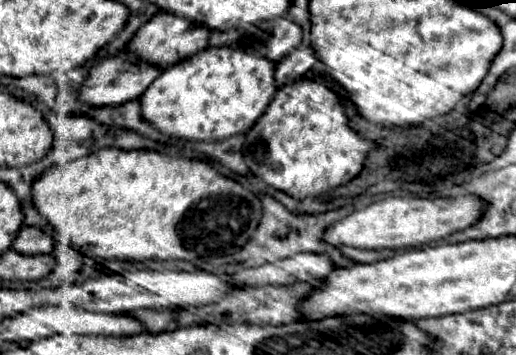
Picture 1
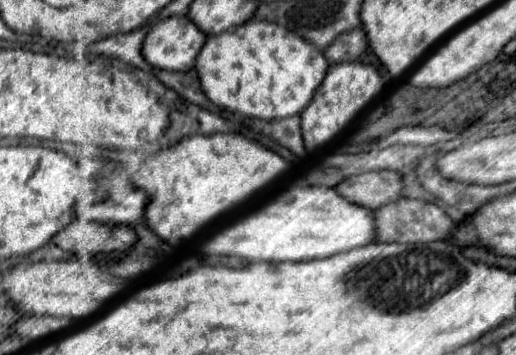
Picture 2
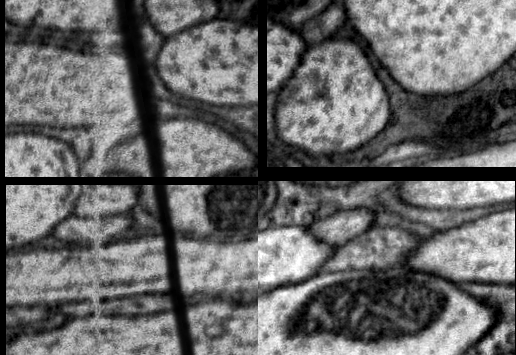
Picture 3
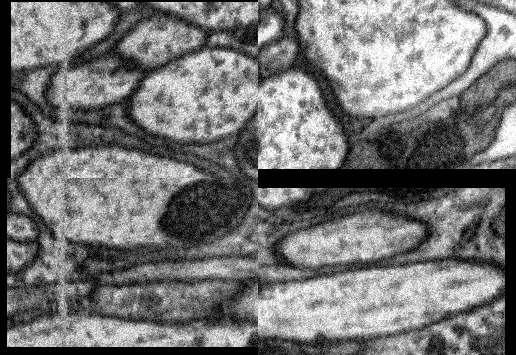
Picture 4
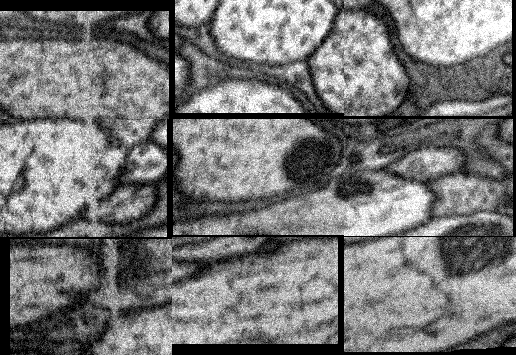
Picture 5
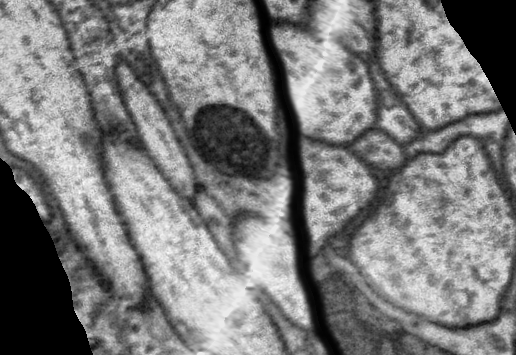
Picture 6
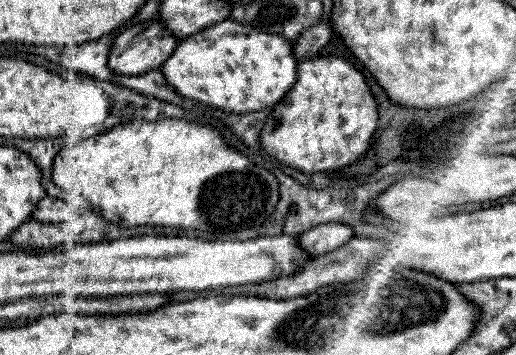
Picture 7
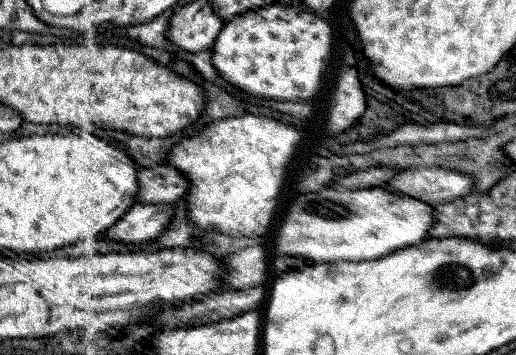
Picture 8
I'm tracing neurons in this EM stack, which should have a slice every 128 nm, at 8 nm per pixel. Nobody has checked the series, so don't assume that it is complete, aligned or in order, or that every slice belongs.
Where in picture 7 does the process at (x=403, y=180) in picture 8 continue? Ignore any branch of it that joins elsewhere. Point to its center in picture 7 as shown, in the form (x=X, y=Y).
(x=321, y=240)

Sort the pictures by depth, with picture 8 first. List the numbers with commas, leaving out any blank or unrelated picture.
8, 5, 2, 3, 7, 1, 4, 6

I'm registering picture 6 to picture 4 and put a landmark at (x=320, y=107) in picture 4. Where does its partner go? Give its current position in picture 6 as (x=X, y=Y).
(x=353, y=217)

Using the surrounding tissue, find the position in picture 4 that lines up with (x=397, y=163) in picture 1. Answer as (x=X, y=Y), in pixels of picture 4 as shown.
(x=388, y=151)

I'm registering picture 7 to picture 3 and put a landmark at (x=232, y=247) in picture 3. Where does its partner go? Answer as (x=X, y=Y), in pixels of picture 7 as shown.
(x=238, y=241)

